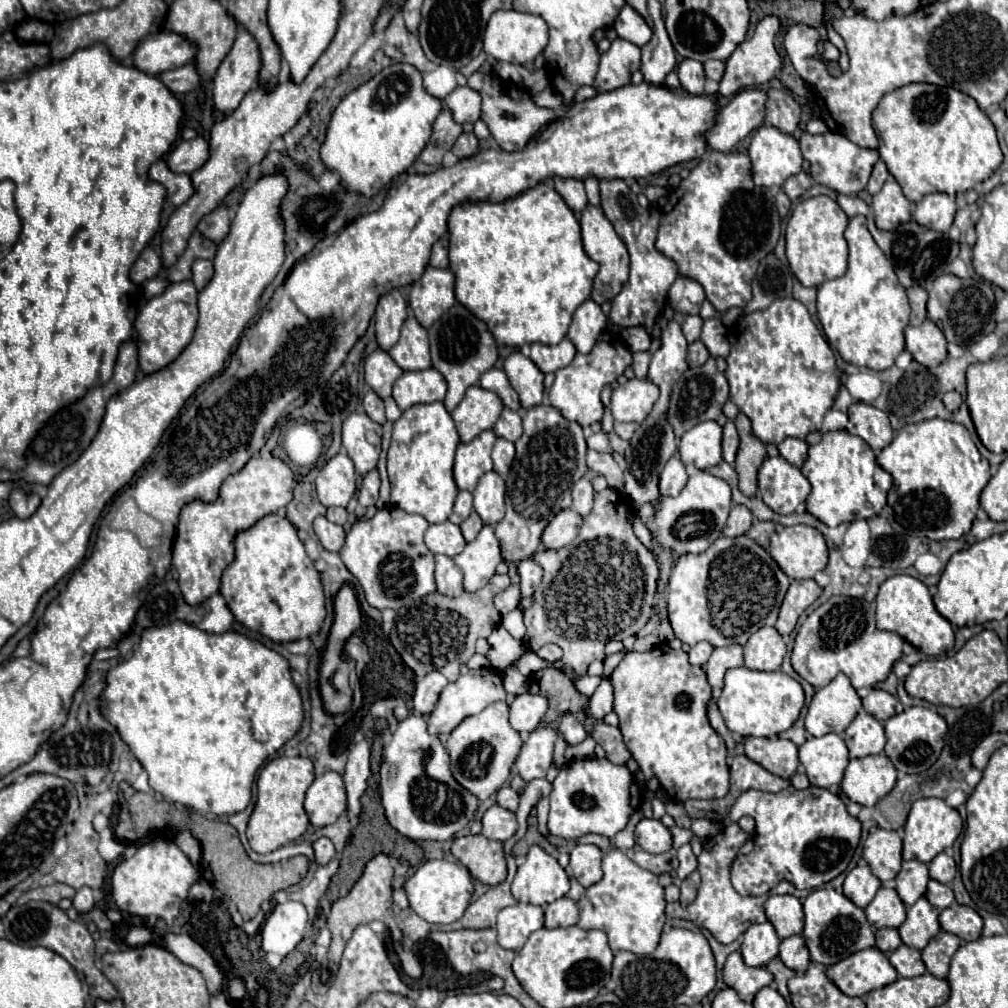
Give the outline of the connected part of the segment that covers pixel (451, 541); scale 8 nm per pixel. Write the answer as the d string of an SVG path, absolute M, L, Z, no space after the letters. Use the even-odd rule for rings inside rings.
M451 521L429 525L425 531L425 545L431 549L431 553L443 553L449 557L455 557L465 547L465 539L457 525Z

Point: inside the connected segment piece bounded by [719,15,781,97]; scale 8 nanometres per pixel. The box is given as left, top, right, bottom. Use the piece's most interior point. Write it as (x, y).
(754, 62)

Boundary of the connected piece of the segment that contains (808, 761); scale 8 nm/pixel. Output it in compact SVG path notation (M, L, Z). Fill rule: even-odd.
M827 733L823 737L809 737L799 747L799 761L815 787L833 787L843 779L843 771L849 763L847 747L843 737L837 733Z

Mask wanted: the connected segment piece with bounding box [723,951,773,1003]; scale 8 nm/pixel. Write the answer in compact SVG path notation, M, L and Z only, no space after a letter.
M739 951L731 953L723 967L723 981L737 991L737 995L751 1003L755 993L773 983L773 975L765 967L747 967Z

